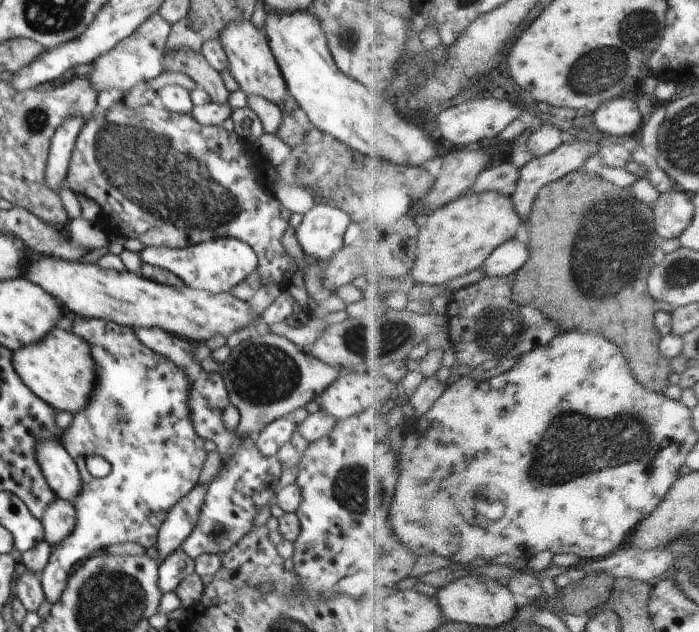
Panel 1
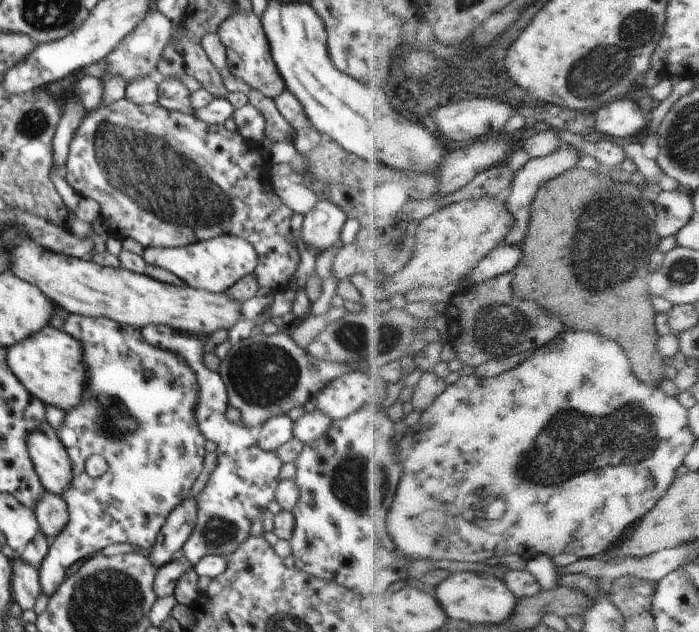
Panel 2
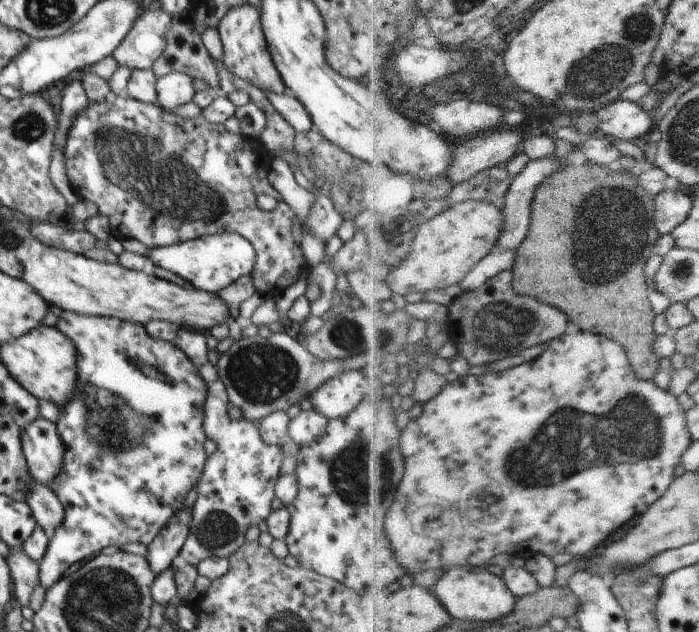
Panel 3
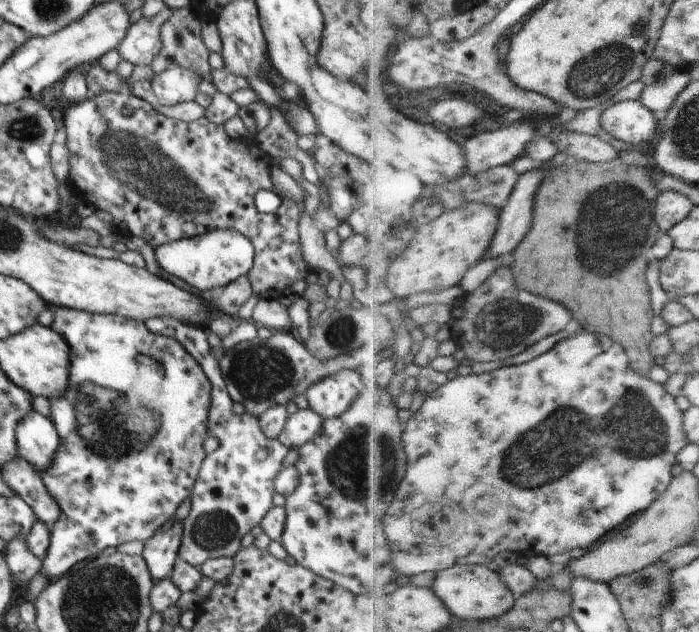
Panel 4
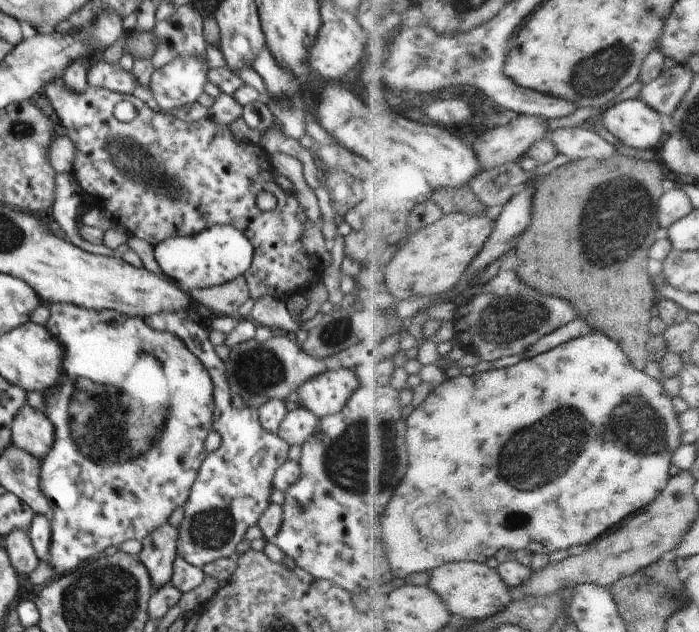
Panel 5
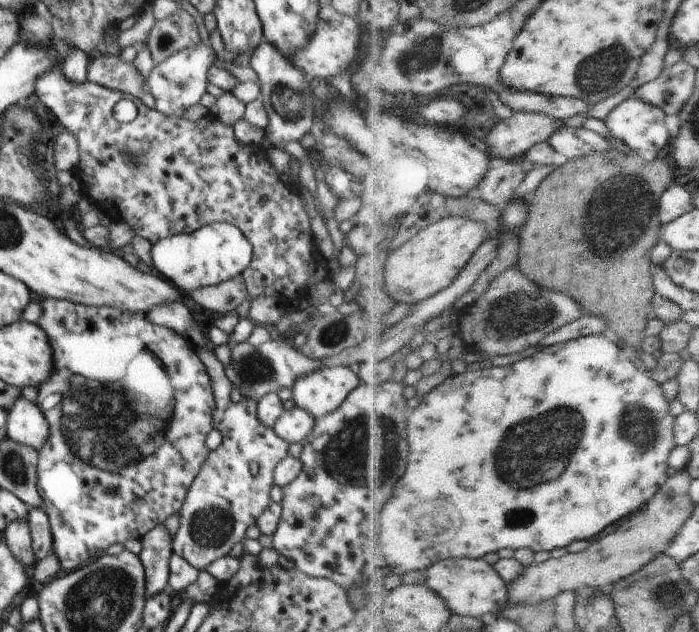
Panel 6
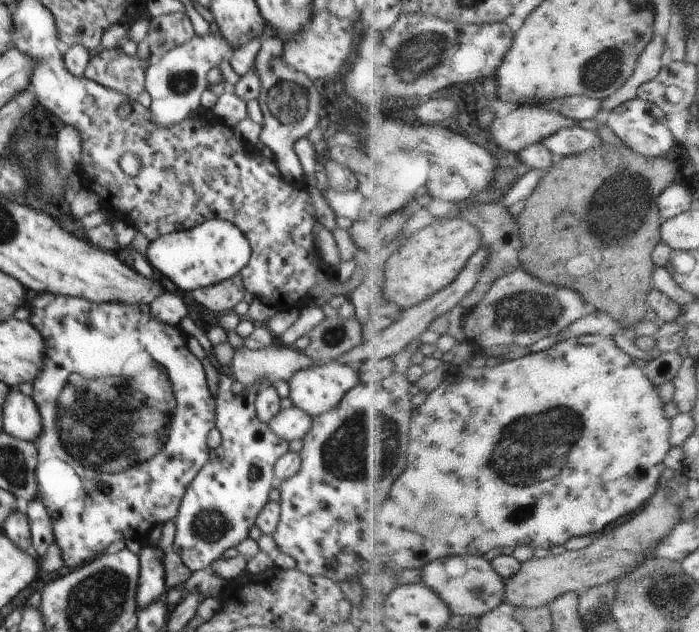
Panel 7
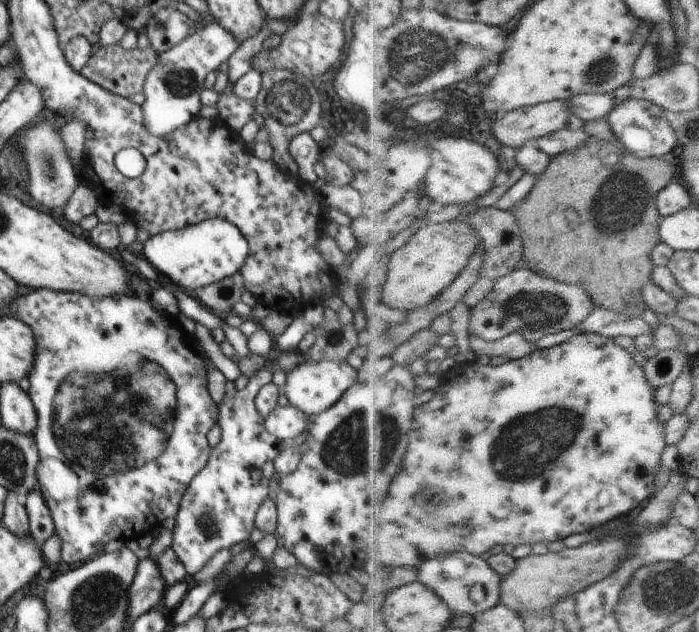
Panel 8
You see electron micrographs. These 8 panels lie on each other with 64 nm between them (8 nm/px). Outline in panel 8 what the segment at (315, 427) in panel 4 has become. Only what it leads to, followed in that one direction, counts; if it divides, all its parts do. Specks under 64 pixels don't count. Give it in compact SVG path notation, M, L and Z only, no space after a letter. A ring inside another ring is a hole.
M278 405L266 416L264 424L270 434L292 443L294 438L307 430L309 419L302 410L292 405L285 407Z

